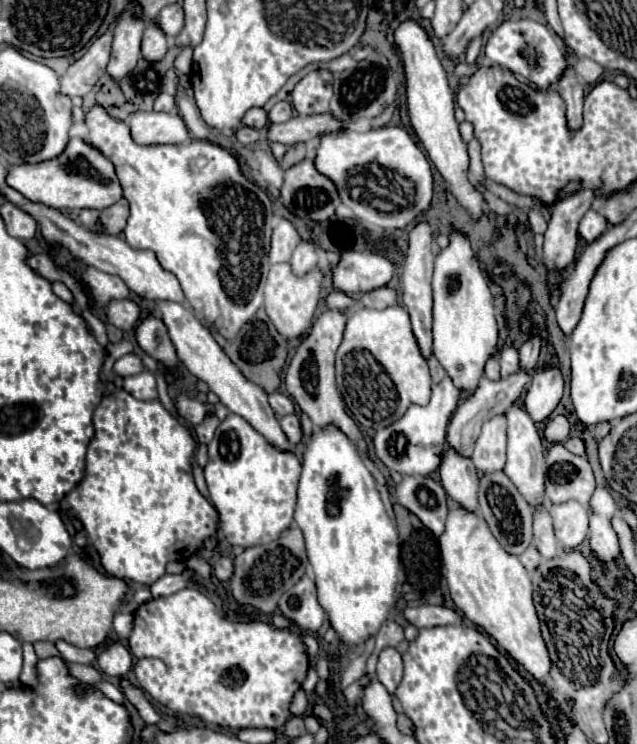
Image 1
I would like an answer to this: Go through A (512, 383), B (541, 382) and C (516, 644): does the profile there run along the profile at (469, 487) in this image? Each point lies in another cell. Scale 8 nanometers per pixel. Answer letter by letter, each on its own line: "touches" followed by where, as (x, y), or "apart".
A: touches (458, 452)
B: apart
C: touches (464, 508)

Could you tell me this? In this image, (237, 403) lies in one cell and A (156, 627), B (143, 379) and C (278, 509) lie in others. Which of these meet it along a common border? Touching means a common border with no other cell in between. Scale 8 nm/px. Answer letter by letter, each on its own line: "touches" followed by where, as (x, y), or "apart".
A: apart
B: apart
C: touches (260, 432)

